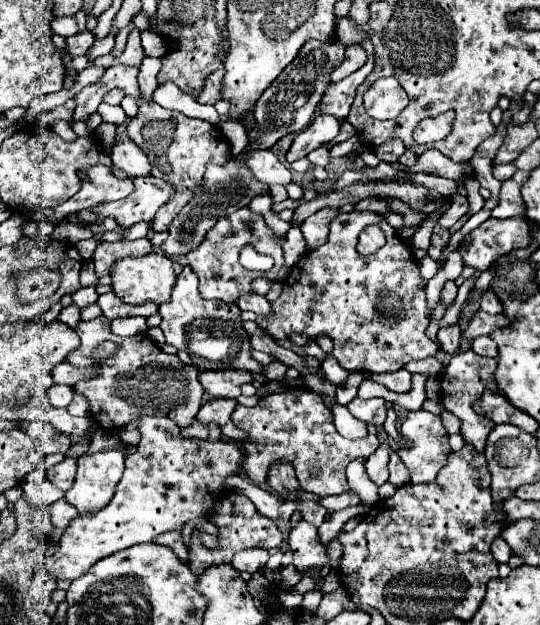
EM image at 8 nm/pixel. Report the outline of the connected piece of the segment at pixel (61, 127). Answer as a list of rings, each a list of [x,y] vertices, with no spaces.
[[[55,120],[55,122],[51,124],[51,128],[53,128],[63,140],[75,140],[75,138],[77,138],[77,134],[71,130],[69,122],[65,122],[65,120]]]

